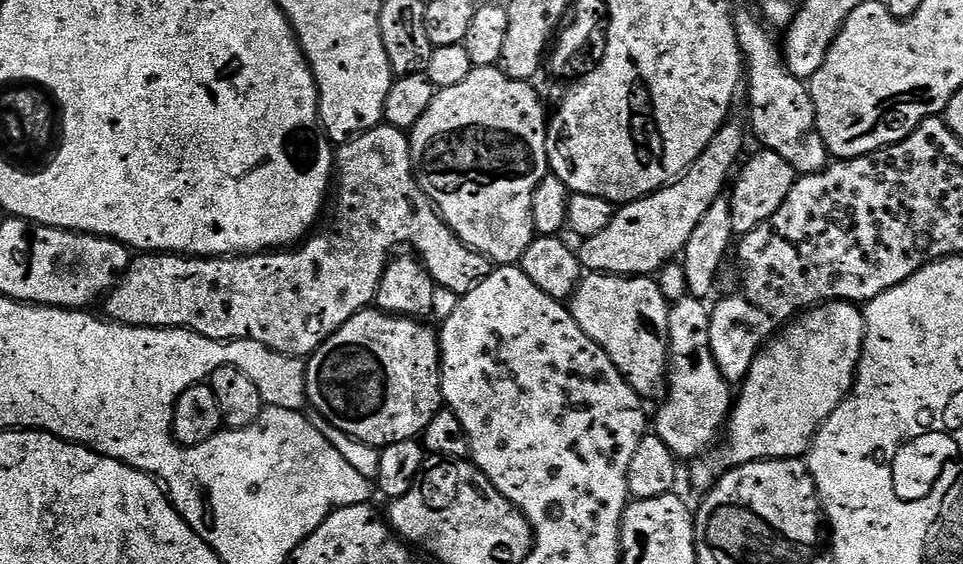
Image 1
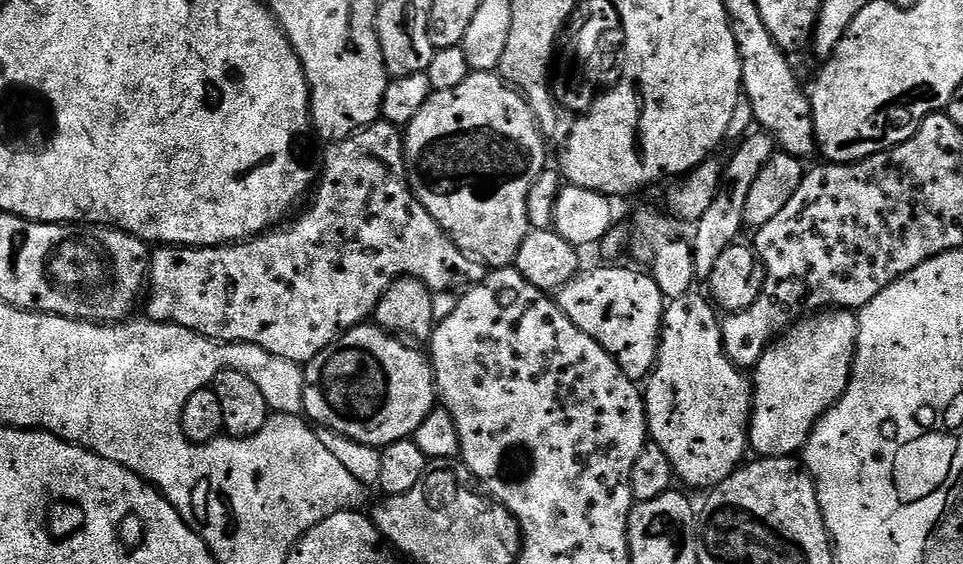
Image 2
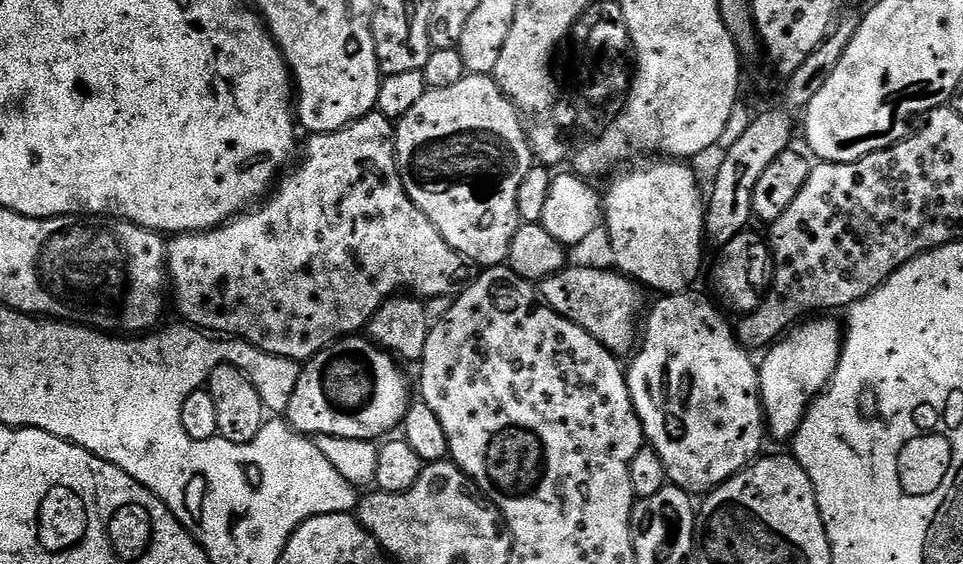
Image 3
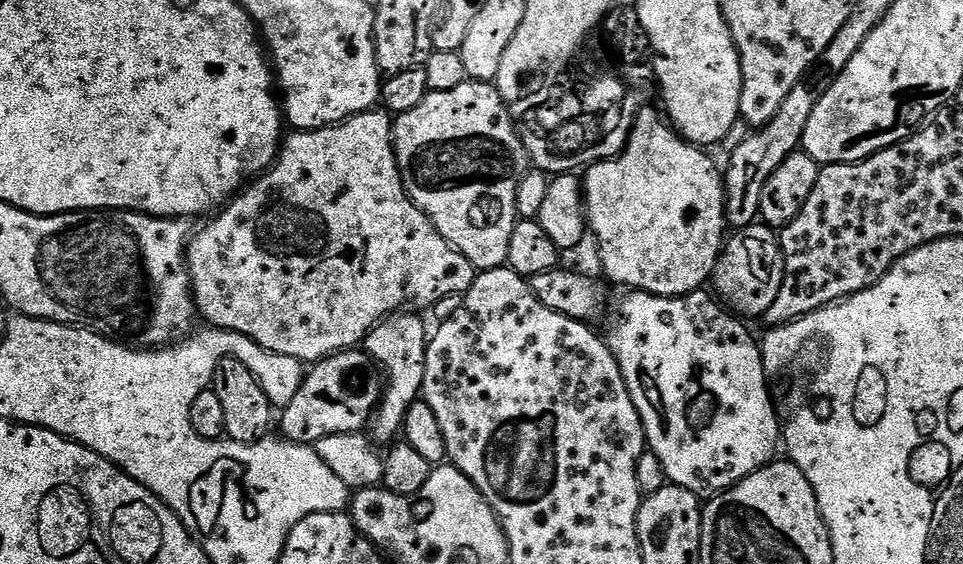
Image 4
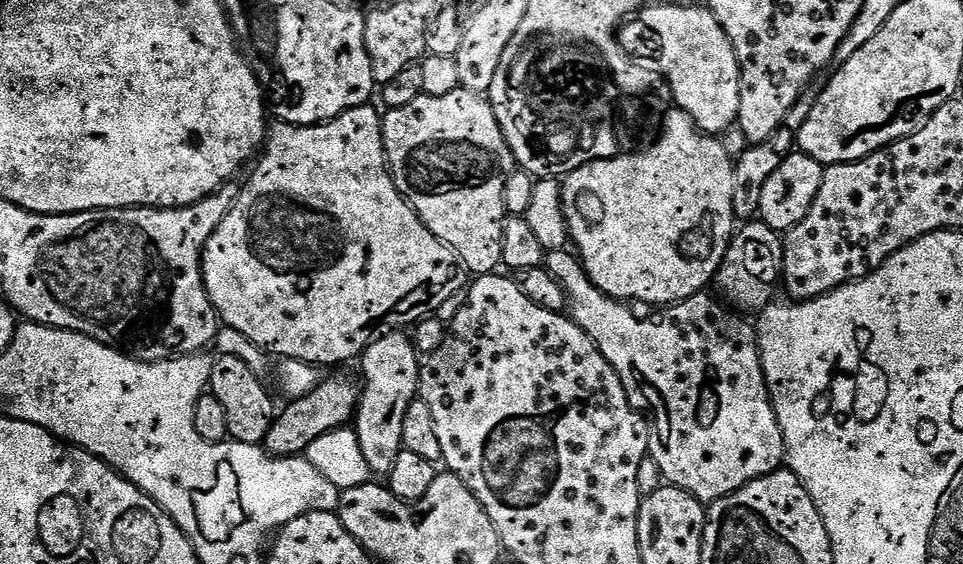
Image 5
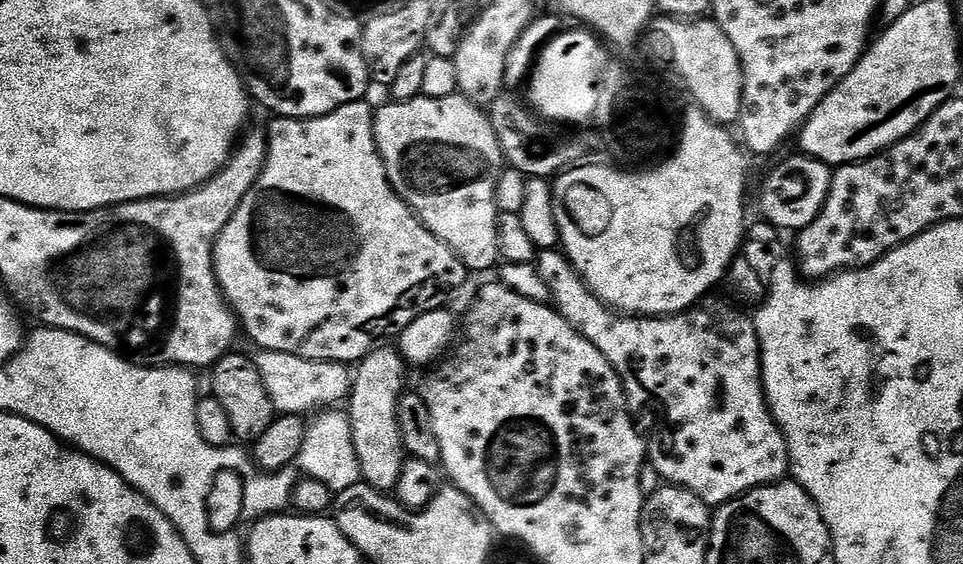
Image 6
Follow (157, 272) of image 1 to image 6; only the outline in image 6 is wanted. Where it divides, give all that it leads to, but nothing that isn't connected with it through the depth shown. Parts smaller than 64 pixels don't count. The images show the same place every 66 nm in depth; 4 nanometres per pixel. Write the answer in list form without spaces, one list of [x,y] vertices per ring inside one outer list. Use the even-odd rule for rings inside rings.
[[[367,99],[355,100],[330,114],[309,120],[276,116],[273,124],[267,125],[268,157],[262,174],[254,182],[246,198],[242,198],[230,222],[226,222],[212,251],[212,265],[216,271],[216,281],[220,283],[220,291],[223,292],[229,308],[235,312],[243,335],[245,332],[257,344],[257,349],[281,351],[304,359],[331,360],[352,366],[368,356],[373,348],[381,347],[383,340],[380,339],[384,335],[399,337],[402,329],[410,326],[414,318],[432,312],[435,308],[444,308],[447,300],[463,286],[464,279],[469,279],[470,273],[464,263],[416,217],[407,202],[392,188],[376,145],[374,108],[368,103]]]

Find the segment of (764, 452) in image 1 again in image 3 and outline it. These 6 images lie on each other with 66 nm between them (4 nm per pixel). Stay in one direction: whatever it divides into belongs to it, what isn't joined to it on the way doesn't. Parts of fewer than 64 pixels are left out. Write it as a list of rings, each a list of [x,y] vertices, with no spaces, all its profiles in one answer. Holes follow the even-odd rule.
[[[808,318],[797,323],[779,342],[773,343],[763,353],[764,361],[758,364],[760,373],[760,402],[764,406],[764,419],[770,429],[770,436],[776,440],[791,441],[796,435],[804,416],[808,413],[808,407],[813,400],[827,389],[828,384],[834,378],[840,361],[840,350],[844,346],[844,332],[842,324],[836,320],[824,320],[828,318]]]

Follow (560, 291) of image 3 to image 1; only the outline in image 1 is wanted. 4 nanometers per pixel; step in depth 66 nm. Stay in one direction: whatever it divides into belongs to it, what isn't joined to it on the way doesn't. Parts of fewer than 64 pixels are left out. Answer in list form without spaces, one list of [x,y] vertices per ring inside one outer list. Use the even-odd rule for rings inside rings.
[[[588,274],[581,279],[570,301],[574,322],[618,366],[626,382],[641,398],[663,389],[670,371],[668,309],[670,302],[652,276]]]

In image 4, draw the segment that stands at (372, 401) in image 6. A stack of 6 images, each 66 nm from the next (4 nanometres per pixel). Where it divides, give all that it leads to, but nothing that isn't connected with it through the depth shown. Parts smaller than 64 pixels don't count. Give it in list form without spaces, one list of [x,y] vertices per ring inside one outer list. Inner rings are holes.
[[[401,310],[387,316],[369,330],[362,345],[363,351],[372,357],[382,373],[382,395],[370,421],[370,436],[377,445],[391,445],[401,435],[410,406],[415,400],[421,399],[424,391],[430,332],[424,329],[423,322],[416,316],[419,315],[412,310]]]

